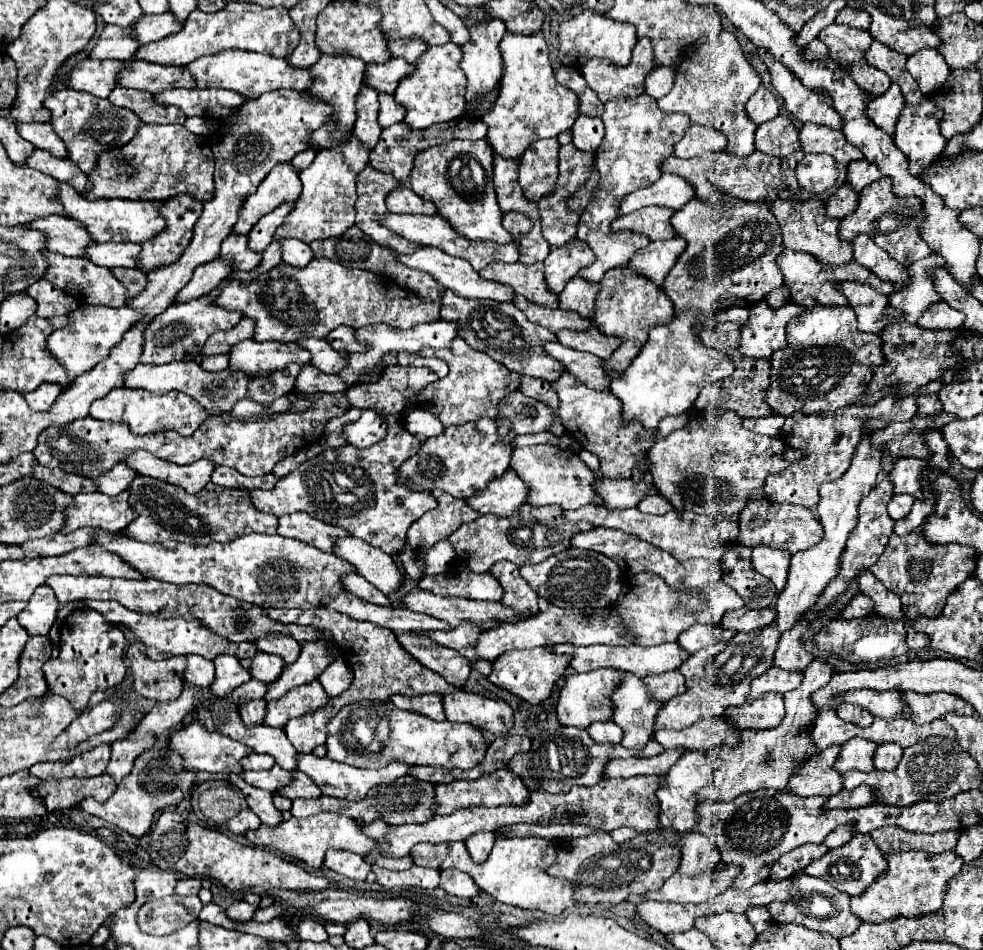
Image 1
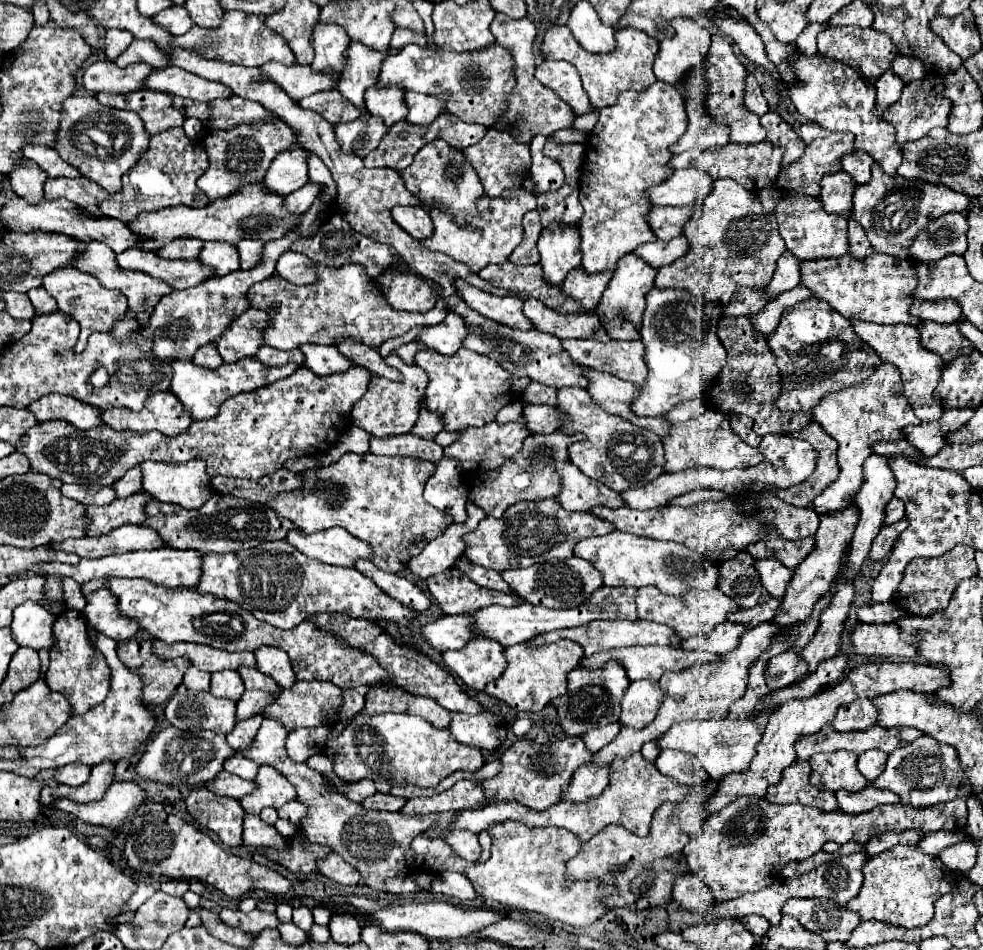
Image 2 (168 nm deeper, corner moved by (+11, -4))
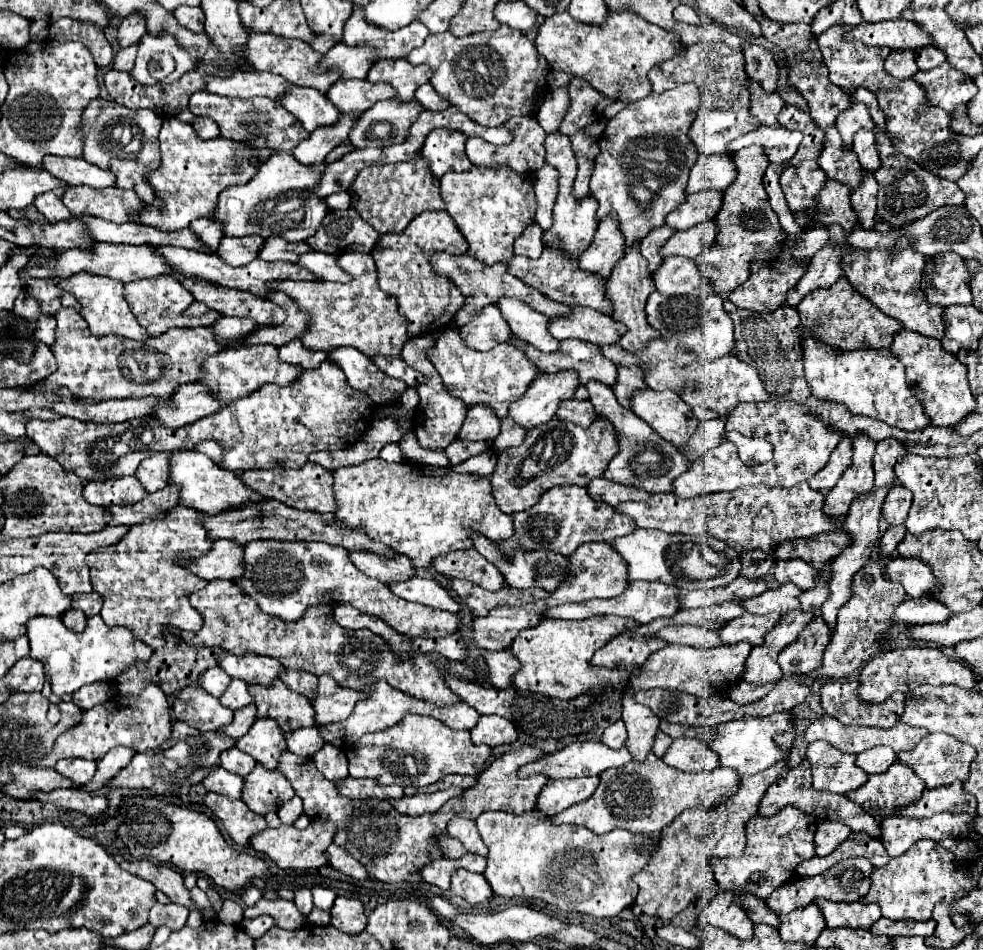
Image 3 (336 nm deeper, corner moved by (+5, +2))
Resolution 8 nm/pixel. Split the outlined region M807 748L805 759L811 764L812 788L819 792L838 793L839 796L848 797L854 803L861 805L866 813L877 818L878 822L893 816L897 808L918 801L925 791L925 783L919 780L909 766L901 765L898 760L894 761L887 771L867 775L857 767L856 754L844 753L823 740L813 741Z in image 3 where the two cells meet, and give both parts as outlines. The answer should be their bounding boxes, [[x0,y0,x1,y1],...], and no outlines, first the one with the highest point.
[[805,740,869,796],[845,761,925,822]]

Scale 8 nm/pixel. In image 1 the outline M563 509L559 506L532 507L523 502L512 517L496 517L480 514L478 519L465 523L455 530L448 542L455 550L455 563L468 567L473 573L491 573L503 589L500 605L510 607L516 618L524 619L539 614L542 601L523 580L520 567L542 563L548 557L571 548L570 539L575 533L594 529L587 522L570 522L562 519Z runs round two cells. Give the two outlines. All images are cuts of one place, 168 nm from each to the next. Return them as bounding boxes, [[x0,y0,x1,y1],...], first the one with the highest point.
[[448,501,594,574],[488,560,542,619]]

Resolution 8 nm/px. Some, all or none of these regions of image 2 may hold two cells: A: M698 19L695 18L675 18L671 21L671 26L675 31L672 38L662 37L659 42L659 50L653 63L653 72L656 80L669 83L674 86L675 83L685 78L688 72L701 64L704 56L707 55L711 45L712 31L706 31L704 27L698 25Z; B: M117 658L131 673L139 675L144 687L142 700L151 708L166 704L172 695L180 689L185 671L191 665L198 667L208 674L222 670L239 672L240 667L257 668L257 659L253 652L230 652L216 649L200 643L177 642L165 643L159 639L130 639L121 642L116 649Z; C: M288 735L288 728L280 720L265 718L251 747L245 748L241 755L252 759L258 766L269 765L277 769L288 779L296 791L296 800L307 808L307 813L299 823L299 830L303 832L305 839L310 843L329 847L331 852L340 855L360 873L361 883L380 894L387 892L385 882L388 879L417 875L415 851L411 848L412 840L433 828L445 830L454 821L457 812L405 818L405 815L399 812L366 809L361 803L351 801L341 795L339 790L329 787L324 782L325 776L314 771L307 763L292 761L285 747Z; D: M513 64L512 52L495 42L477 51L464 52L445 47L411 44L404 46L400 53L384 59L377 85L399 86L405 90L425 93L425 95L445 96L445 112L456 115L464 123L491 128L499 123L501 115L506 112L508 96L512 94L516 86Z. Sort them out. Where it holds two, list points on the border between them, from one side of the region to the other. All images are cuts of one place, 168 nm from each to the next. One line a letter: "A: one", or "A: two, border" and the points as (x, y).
A: one
B: two, border (153, 639), (152, 649), (160, 657), (167, 659), (184, 657), (192, 664)
C: one
D: one

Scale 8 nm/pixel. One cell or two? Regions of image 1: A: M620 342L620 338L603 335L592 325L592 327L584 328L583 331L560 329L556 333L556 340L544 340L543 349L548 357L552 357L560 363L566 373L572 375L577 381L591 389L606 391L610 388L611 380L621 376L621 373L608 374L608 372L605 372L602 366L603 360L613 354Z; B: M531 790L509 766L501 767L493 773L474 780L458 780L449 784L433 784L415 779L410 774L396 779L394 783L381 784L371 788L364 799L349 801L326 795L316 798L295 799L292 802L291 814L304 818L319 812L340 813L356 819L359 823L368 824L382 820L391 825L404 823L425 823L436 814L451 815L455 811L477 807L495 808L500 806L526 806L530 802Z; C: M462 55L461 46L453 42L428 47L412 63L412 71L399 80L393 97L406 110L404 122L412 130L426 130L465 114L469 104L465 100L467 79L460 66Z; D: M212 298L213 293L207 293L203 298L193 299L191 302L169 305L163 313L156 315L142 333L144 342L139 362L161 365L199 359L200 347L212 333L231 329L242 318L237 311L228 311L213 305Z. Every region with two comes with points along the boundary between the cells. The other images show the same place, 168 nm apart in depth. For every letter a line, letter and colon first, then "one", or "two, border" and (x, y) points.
A: two, border (556, 340), (570, 348), (595, 354), (602, 360)
B: two, border (436, 784), (434, 787), (434, 810), (436, 813)
C: one
D: one

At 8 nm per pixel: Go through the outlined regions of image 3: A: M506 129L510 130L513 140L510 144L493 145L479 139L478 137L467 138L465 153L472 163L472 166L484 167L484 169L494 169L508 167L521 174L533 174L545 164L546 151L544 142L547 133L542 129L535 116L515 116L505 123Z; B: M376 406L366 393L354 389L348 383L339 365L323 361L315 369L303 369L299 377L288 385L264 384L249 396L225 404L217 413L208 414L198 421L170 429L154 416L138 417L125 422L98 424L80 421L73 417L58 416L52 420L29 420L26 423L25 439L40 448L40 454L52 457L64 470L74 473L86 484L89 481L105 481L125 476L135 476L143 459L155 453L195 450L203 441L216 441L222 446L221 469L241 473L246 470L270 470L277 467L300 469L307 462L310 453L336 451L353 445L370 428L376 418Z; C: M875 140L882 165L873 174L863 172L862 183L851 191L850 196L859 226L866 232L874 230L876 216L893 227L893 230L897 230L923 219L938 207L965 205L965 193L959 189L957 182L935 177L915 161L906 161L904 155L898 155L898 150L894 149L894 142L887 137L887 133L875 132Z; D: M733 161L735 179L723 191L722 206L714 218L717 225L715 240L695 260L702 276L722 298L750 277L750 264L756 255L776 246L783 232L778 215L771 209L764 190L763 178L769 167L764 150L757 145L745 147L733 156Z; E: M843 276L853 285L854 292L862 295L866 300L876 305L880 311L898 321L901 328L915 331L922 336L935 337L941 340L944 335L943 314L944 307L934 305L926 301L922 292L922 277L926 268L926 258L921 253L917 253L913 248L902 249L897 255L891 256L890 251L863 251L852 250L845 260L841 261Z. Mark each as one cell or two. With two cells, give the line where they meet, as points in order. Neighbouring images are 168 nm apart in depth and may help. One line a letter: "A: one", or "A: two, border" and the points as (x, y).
A: one
B: one
C: two, border (873, 173), (878, 188), (875, 210), (877, 215)
D: one
E: one

